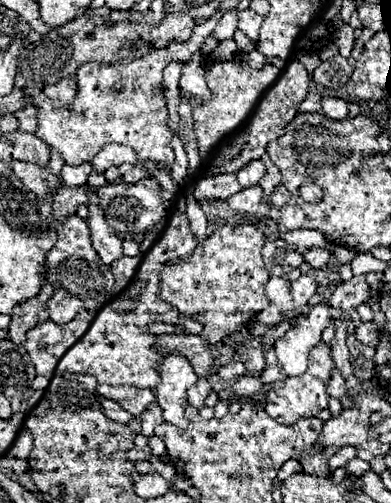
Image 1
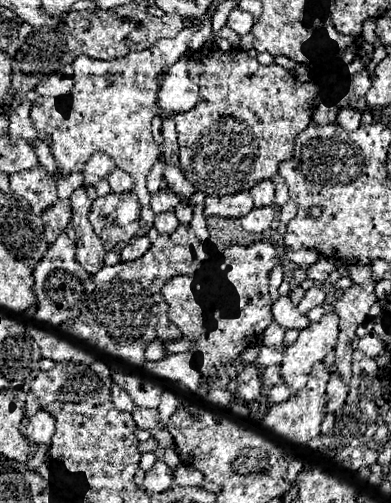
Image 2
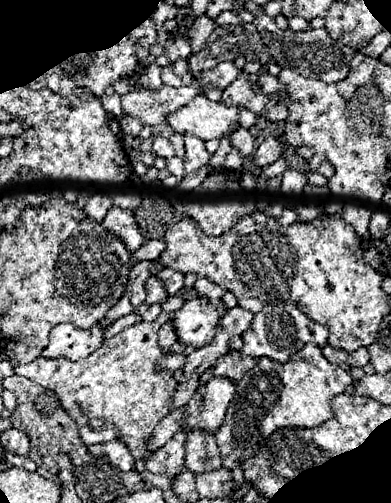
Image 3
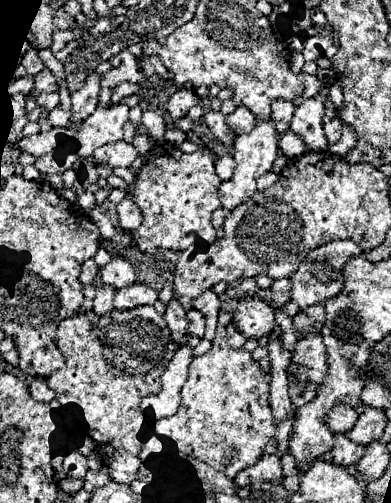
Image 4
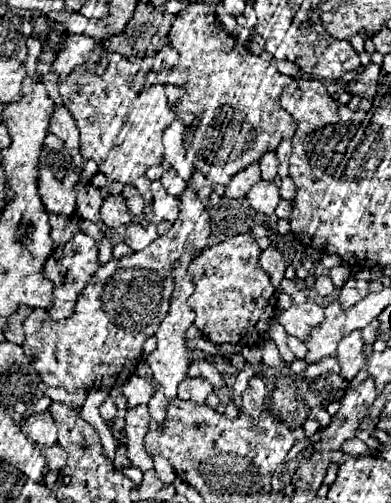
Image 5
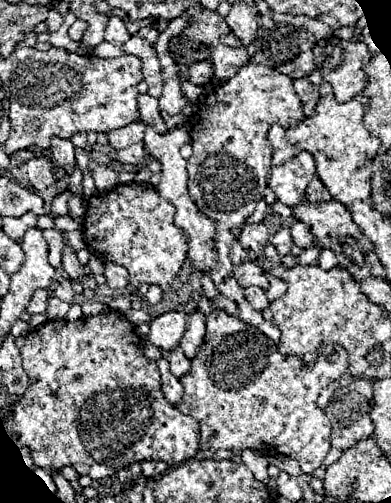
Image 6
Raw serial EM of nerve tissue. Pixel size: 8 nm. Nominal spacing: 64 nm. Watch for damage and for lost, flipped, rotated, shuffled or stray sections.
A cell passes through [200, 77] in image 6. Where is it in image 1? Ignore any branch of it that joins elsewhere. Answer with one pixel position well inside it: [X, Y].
[115, 413]

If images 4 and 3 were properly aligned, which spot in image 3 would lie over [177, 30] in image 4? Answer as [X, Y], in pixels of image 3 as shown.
[320, 84]

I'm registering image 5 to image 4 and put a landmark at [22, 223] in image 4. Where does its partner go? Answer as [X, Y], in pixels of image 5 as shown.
[365, 219]

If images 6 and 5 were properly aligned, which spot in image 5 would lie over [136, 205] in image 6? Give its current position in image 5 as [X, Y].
[219, 318]

